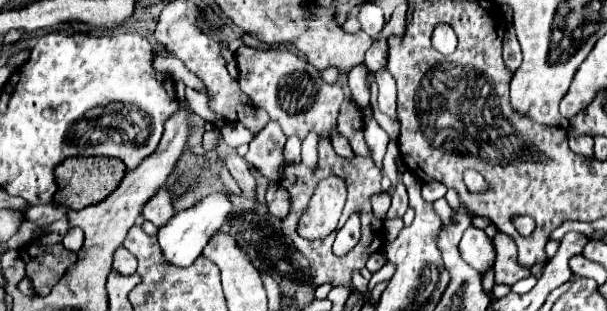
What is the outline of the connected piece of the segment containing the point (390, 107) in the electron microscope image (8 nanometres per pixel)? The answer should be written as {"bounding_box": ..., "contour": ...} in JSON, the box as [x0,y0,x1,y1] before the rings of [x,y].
{"bounding_box":[376,67,397,117],"contour":[[[386,67],[376,73],[376,83],[378,83],[378,97],[376,97],[378,109],[390,117],[397,117],[396,83],[392,75],[386,71]]]}

